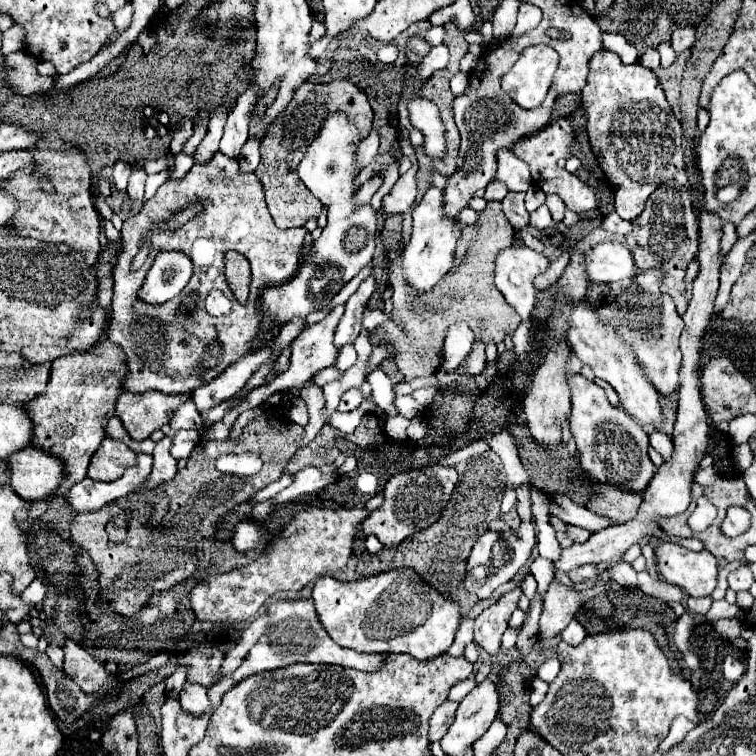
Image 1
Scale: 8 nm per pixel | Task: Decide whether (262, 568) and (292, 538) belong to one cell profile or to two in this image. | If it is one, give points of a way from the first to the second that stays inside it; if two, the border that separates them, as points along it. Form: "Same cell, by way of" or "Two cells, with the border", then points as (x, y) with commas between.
Same cell, by way of (276, 558)

